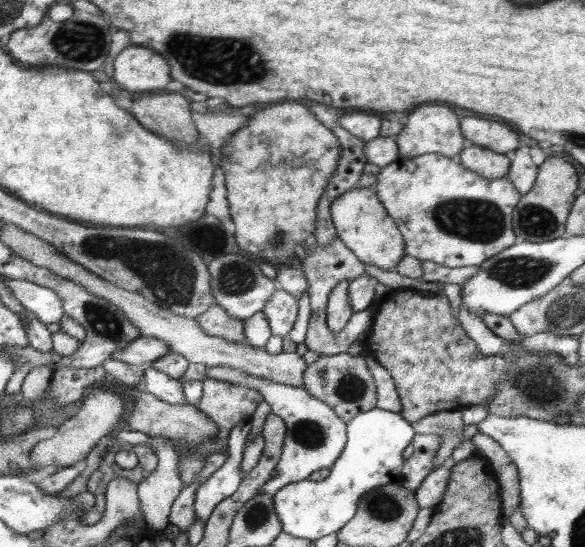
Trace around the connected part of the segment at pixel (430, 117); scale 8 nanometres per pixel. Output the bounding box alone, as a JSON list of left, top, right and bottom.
[395,105,467,159]

